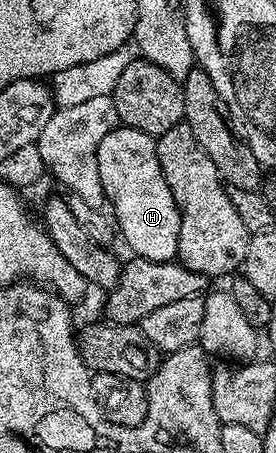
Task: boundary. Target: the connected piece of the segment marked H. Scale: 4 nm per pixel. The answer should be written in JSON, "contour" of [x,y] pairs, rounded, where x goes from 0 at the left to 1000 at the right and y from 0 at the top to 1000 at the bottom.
{"contour":[[[435,276],[366,309],[351,358],[370,417],[409,455],[442,530],[489,565],[533,576],[612,576],[634,574],[649,554],[652,468],[583,377],[562,311],[525,291]]]}

